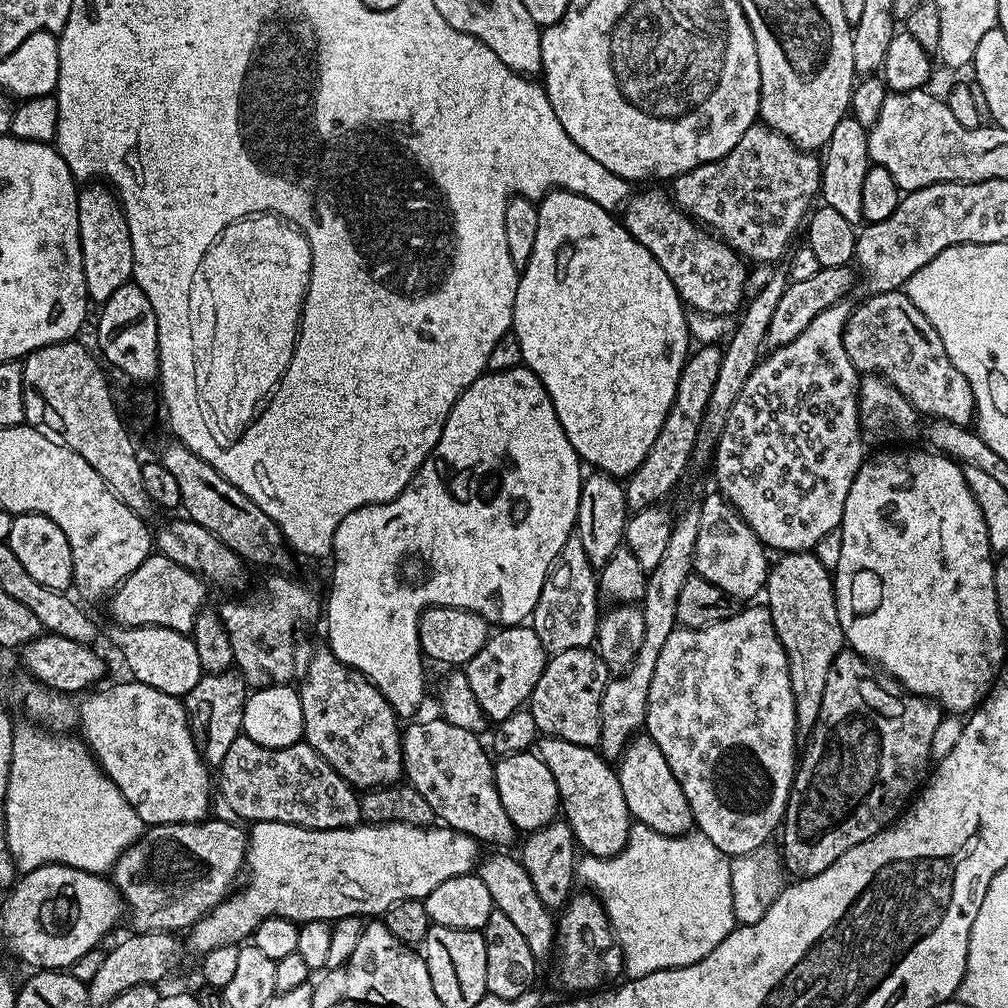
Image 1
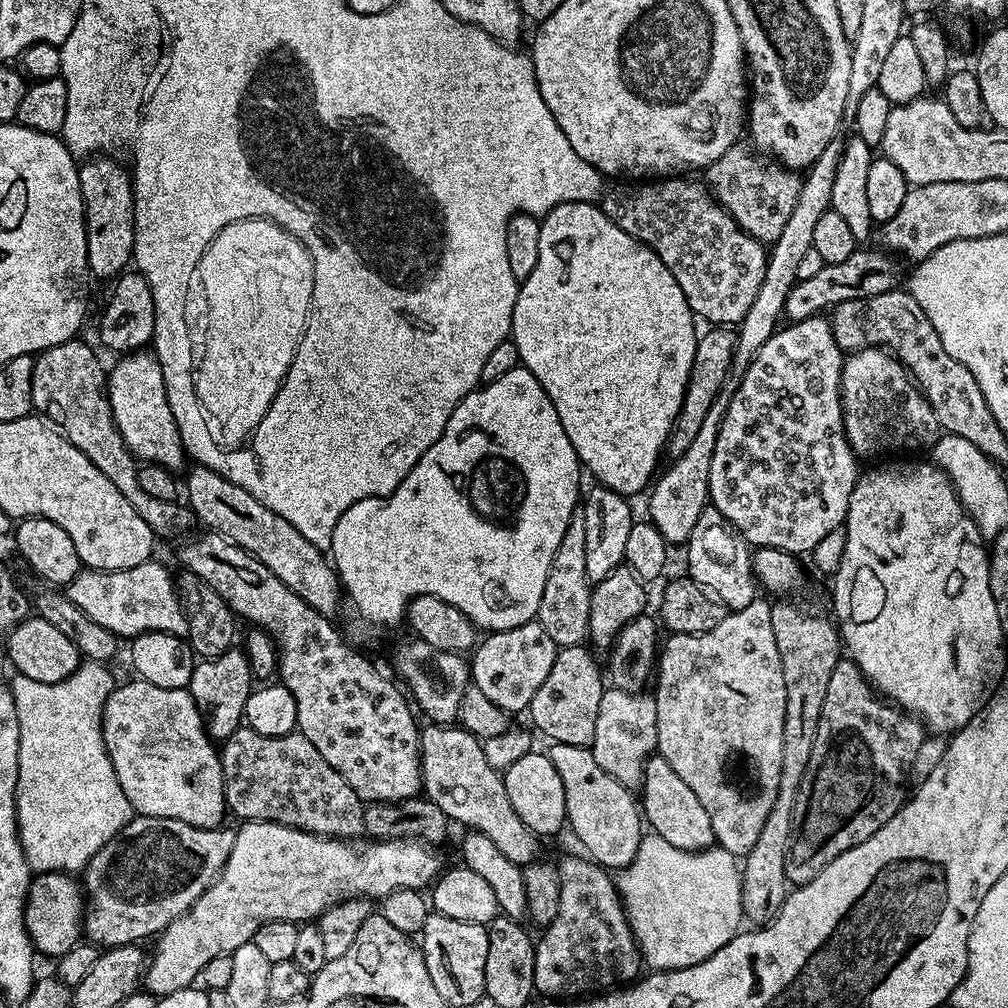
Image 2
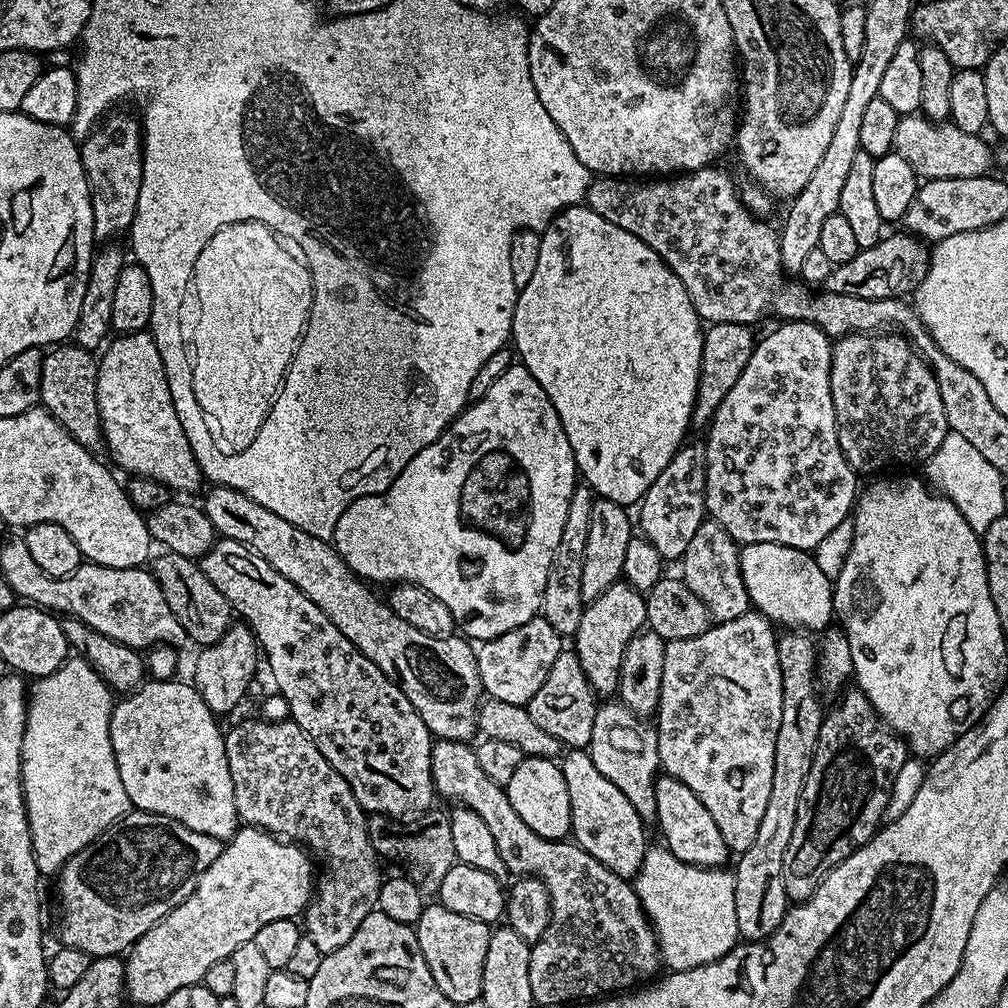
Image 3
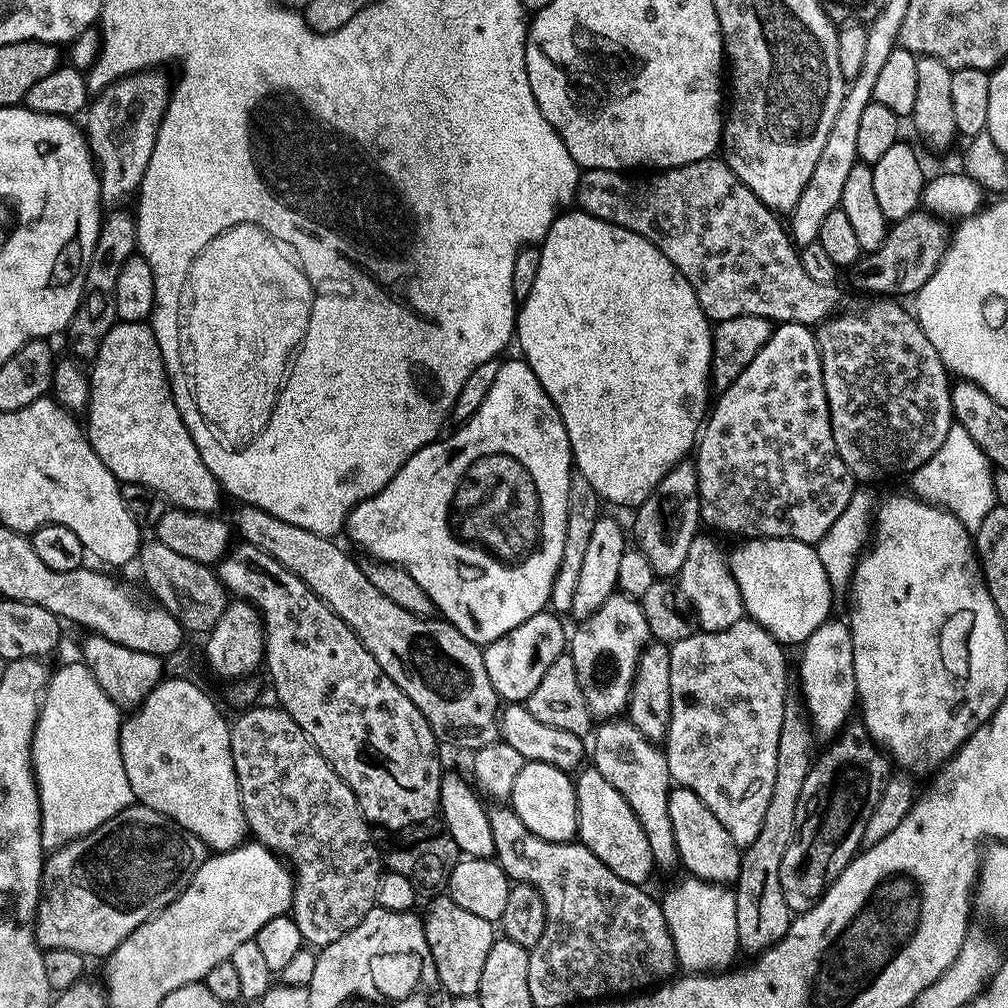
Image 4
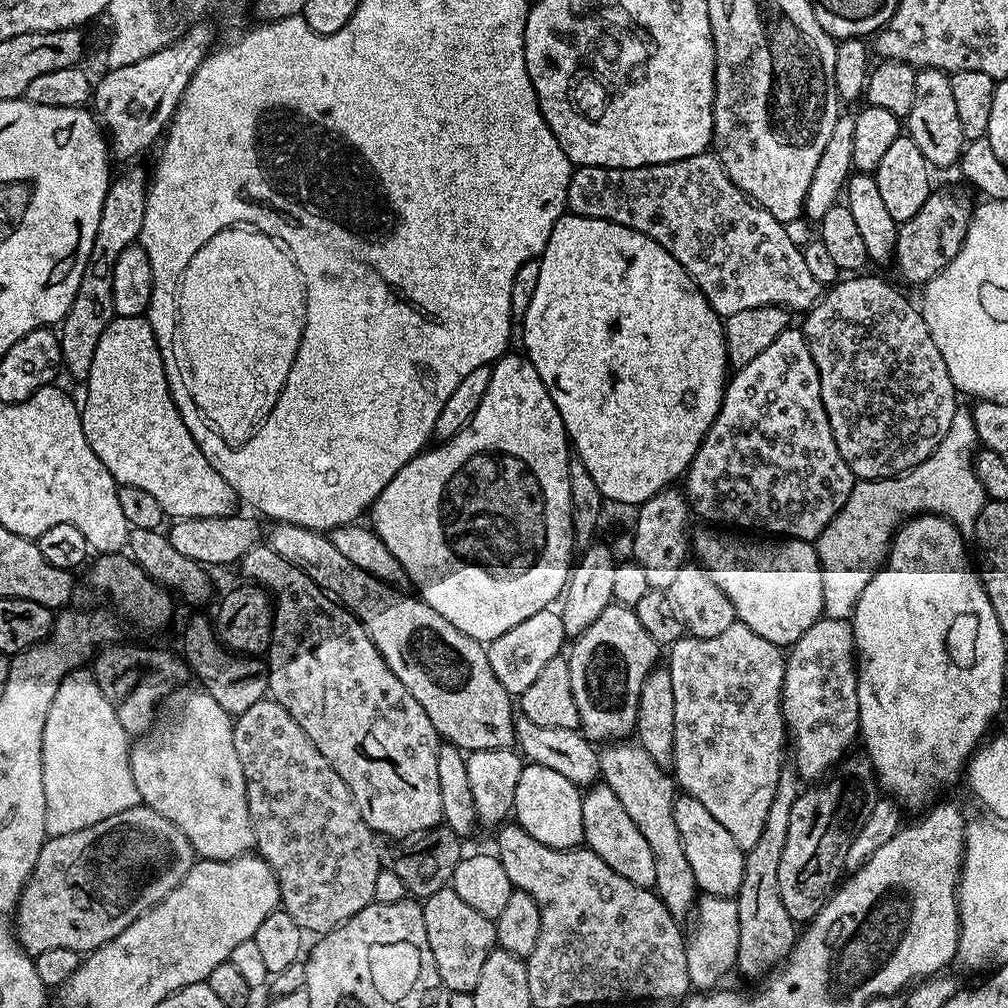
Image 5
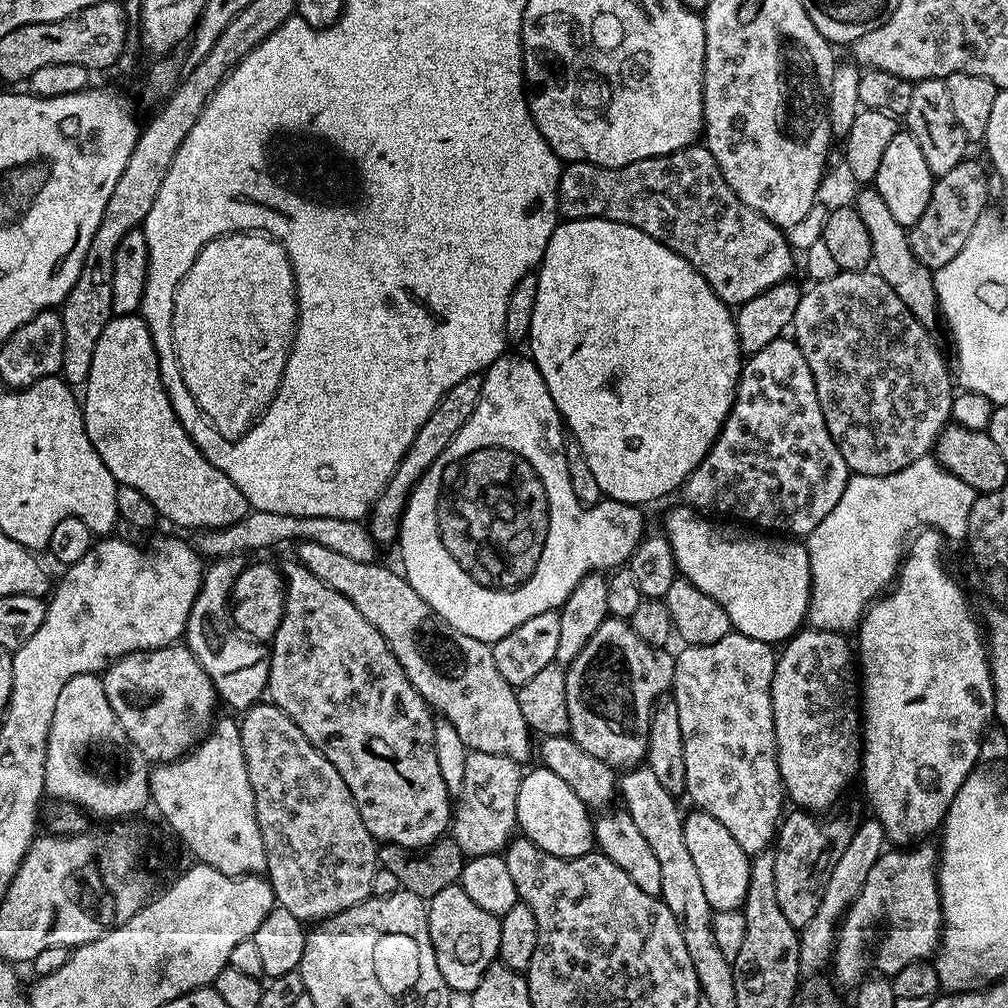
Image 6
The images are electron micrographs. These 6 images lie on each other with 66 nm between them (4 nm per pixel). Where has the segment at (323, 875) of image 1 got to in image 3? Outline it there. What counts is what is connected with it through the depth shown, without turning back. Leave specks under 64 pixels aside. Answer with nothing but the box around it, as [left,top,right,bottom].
[124,827,314,1006]

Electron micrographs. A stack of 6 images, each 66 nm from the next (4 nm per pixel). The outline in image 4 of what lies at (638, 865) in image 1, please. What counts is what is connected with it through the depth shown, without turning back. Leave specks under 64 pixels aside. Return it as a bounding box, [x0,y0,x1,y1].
[662,878,740,974]

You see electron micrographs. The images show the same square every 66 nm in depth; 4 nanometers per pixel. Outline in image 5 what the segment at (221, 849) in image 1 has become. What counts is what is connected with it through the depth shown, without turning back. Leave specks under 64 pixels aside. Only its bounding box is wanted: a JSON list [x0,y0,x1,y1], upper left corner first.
[16,802,197,954]

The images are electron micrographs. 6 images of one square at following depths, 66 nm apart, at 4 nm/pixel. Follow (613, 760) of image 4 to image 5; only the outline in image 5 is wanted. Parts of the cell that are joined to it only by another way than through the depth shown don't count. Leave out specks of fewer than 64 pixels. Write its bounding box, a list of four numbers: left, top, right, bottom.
[600,742,698,918]

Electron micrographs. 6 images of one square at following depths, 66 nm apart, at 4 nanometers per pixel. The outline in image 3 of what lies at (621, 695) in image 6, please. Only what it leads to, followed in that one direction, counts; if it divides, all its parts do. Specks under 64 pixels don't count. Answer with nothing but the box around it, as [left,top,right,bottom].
[574,582,647,697]

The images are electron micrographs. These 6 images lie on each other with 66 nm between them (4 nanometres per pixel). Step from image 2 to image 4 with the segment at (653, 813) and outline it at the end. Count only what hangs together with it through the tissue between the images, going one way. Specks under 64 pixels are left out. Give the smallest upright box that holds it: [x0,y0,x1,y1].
[668,787,742,886]

